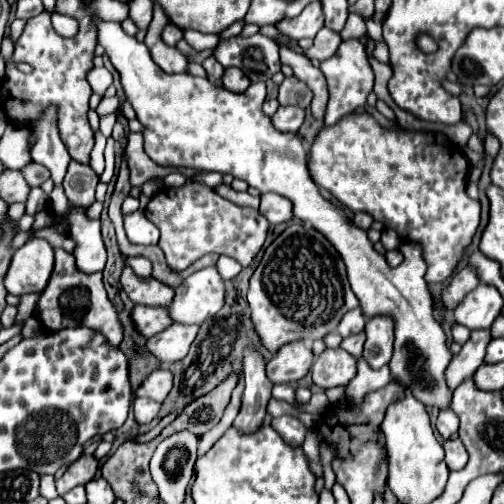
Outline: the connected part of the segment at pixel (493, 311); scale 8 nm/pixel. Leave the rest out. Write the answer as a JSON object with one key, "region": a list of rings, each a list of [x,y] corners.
{"region":[[[480,283],[454,309],[454,319],[456,323],[468,327],[470,331],[488,329],[494,323],[494,319],[500,315],[500,307],[502,307],[502,297],[496,291],[496,287]]]}

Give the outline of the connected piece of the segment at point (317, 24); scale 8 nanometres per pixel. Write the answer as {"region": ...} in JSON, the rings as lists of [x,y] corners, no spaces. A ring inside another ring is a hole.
{"region":[[[318,1],[310,3],[298,17],[282,19],[280,23],[276,23],[276,29],[290,41],[300,41],[302,37],[314,39],[322,27],[324,27],[324,15]]]}

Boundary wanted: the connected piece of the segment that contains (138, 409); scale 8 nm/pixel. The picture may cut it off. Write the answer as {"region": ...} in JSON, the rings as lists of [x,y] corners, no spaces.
{"region":[[[136,397],[136,401],[134,401],[134,415],[136,415],[136,421],[140,425],[150,423],[158,415],[158,411],[160,411],[160,403],[154,403],[148,397]]]}

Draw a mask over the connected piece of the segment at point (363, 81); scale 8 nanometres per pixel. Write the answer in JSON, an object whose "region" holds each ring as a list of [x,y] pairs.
{"region":[[[358,39],[344,41],[336,55],[320,63],[320,71],[324,73],[328,81],[328,105],[326,105],[326,115],[324,115],[324,125],[334,125],[340,117],[356,111],[358,107],[366,105],[368,95],[372,93],[372,69],[368,65],[368,53],[366,47]]]}

